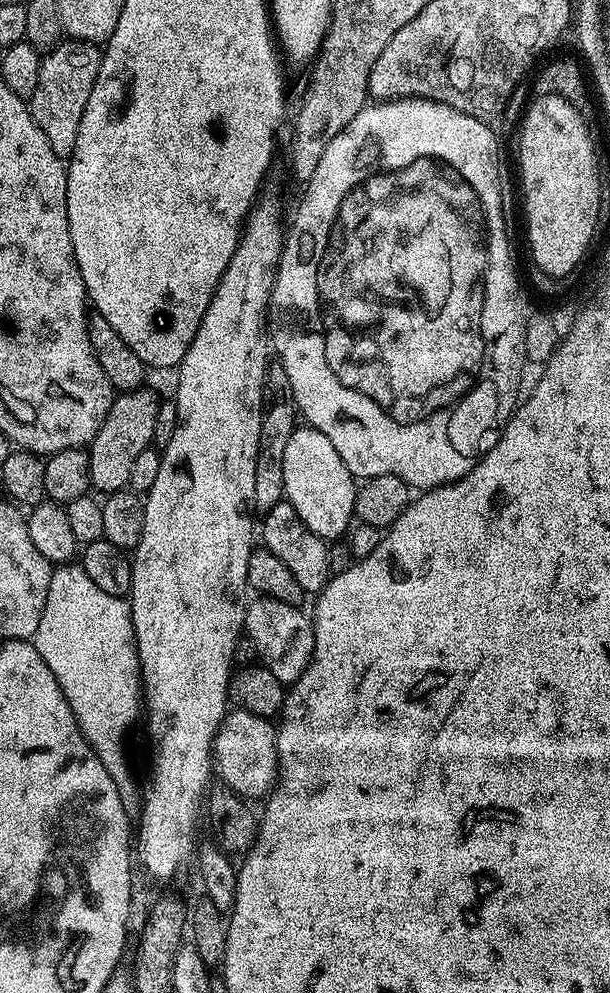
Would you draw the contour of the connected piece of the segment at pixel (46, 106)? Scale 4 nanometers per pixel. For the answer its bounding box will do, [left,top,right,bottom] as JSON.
[30,38,101,158]

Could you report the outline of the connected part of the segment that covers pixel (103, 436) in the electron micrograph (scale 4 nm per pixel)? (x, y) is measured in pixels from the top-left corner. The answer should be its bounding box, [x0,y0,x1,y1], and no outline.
[87,391,158,494]

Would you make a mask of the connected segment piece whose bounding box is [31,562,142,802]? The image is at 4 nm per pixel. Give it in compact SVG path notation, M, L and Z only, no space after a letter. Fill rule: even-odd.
M69 562L53 571L50 590L46 590L42 622L38 622L38 630L33 634L31 643L36 645L38 654L42 654L42 662L50 666L54 678L58 678L58 686L62 686L62 694L66 694L70 710L82 734L102 758L110 778L114 778L118 786L120 797L126 802L132 802L135 796L137 799L138 784L136 788L135 782L132 781L132 772L128 769L128 756L124 753L124 735L135 720L137 723L142 712L140 663L136 653L131 603L125 597L106 594L106 590L98 590L98 586L90 582L90 578L79 563Z

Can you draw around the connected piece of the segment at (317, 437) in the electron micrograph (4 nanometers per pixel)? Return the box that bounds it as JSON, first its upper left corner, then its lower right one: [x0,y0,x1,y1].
[282,426,357,542]

